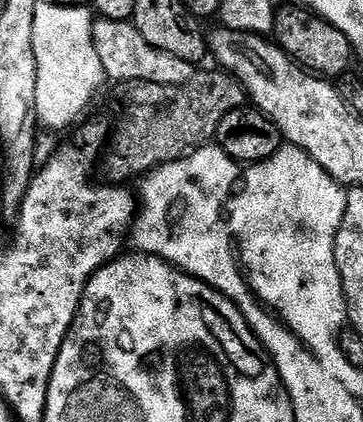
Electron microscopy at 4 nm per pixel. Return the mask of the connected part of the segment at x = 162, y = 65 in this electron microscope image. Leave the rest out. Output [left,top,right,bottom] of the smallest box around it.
[94,18,198,85]

